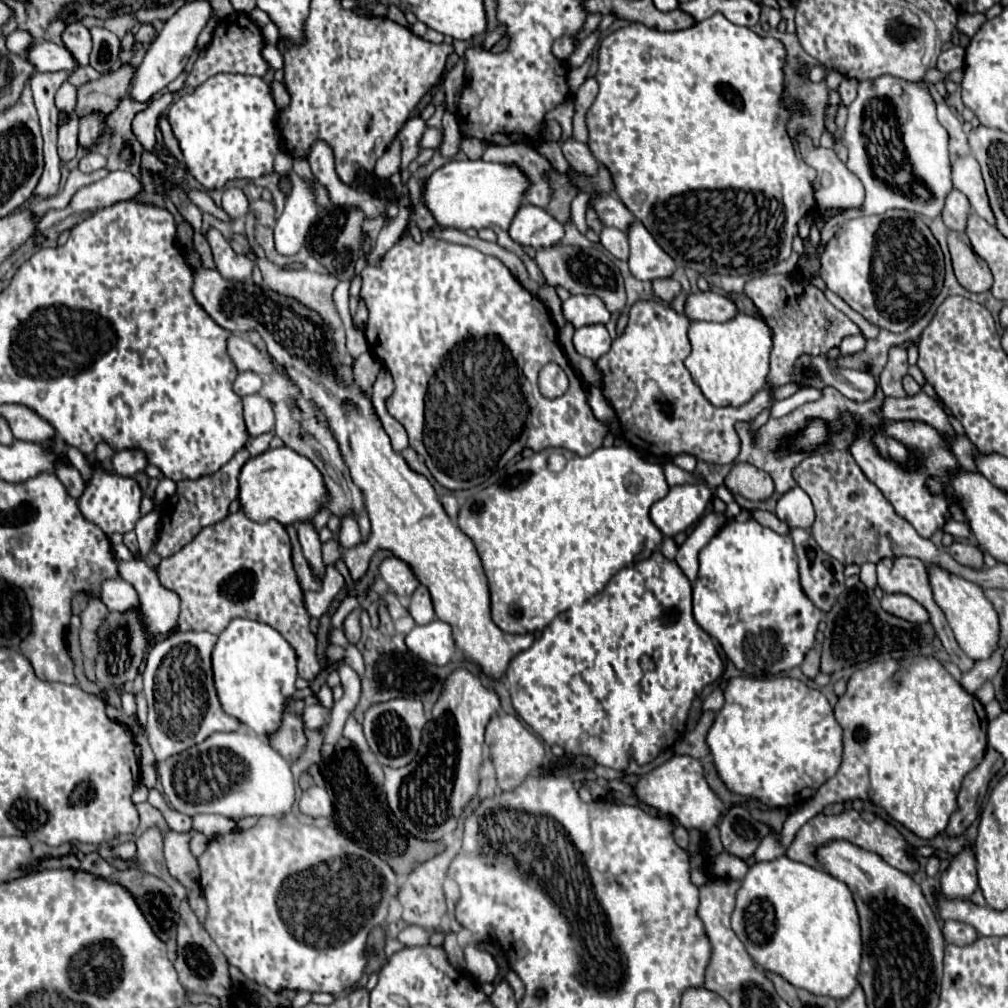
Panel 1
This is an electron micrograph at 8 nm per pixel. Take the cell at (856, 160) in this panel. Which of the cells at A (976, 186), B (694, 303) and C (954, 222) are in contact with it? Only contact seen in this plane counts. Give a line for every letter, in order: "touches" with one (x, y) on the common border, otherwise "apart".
A: touches (951, 173)
B: apart
C: touches (945, 201)

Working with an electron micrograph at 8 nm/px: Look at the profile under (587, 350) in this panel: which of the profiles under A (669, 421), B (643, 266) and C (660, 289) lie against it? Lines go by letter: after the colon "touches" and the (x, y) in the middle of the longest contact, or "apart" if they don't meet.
A: touches (604, 353)
B: apart
C: apart

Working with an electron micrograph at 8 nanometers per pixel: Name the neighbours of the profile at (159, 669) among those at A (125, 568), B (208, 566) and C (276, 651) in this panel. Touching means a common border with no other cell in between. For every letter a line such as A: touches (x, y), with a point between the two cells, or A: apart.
A: touches (144, 658)
B: touches (197, 630)
C: touches (216, 690)

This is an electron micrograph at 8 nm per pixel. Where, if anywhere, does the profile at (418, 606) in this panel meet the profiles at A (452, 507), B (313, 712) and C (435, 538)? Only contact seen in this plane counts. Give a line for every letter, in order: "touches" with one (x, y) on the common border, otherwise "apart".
A: apart
B: apart
C: touches (430, 597)

